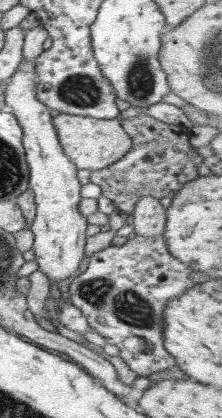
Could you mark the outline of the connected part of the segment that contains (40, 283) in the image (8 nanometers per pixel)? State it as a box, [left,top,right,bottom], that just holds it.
[27,270,56,332]

